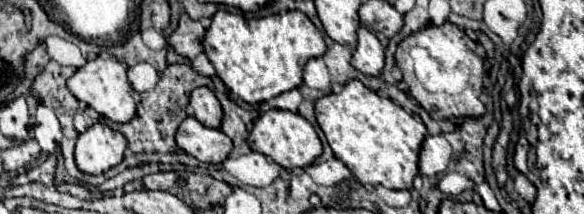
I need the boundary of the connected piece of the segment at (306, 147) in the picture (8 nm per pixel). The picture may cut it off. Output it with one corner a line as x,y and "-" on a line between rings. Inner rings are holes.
269,109
265,111
251,127
247,143
253,151
259,151
267,157
271,157
275,163
279,163
283,169
293,169
293,167
301,167
305,169
307,165
311,165
321,153
321,141
313,129
313,125
299,113
293,111
283,111
283,109

